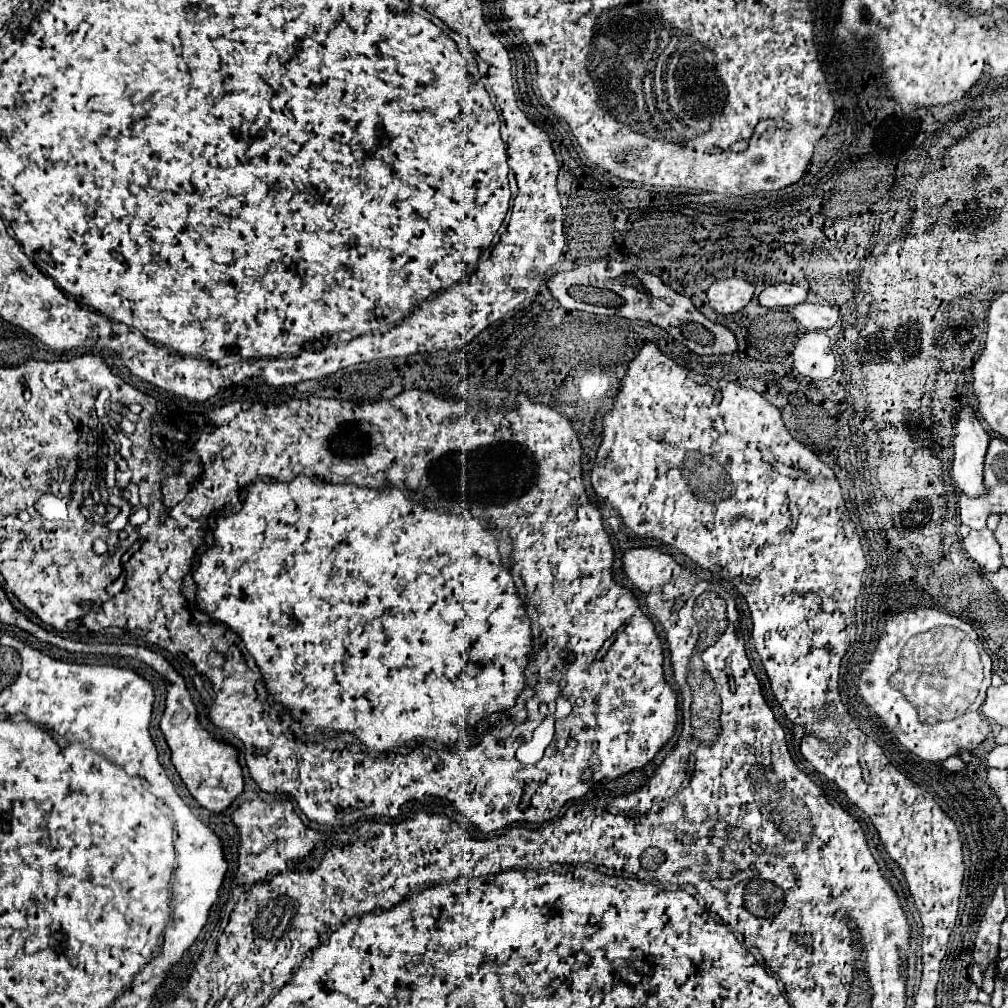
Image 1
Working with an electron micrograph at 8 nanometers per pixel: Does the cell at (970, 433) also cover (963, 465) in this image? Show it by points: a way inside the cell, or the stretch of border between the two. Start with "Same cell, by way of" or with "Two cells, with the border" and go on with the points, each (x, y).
Same cell, by way of (965, 464)

